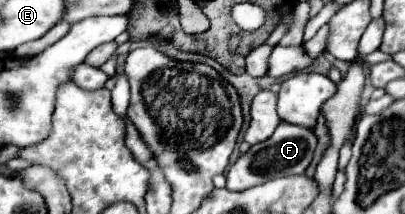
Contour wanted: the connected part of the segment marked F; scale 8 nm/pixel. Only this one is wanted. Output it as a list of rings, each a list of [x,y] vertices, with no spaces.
[[[280,121],[280,125],[276,127],[274,135],[262,143],[252,145],[244,155],[240,155],[240,159],[228,169],[226,173],[226,187],[230,191],[244,191],[250,189],[254,185],[262,185],[270,179],[278,179],[278,177],[286,177],[286,175],[298,175],[304,173],[306,167],[312,161],[316,149],[316,135],[306,129],[306,127],[298,127],[292,123],[284,123]]]

